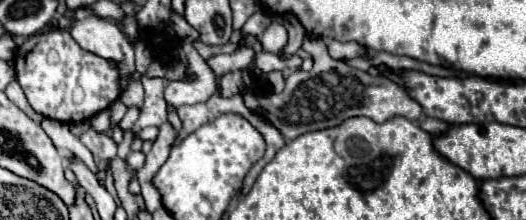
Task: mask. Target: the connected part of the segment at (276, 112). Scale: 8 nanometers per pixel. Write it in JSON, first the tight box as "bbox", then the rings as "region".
{"bbox":[243,36,423,142],"region":[[[305,36],[303,50],[307,50],[315,58],[315,66],[311,72],[293,72],[285,80],[285,90],[281,94],[253,94],[249,90],[243,90],[245,104],[263,112],[267,120],[281,130],[287,142],[307,132],[339,126],[343,120],[355,116],[367,116],[375,122],[385,122],[393,116],[419,120],[423,112],[421,104],[409,96],[405,86],[397,84],[391,78],[371,76],[363,70],[351,68],[343,60],[333,60],[327,54],[325,42],[321,38]]]}

